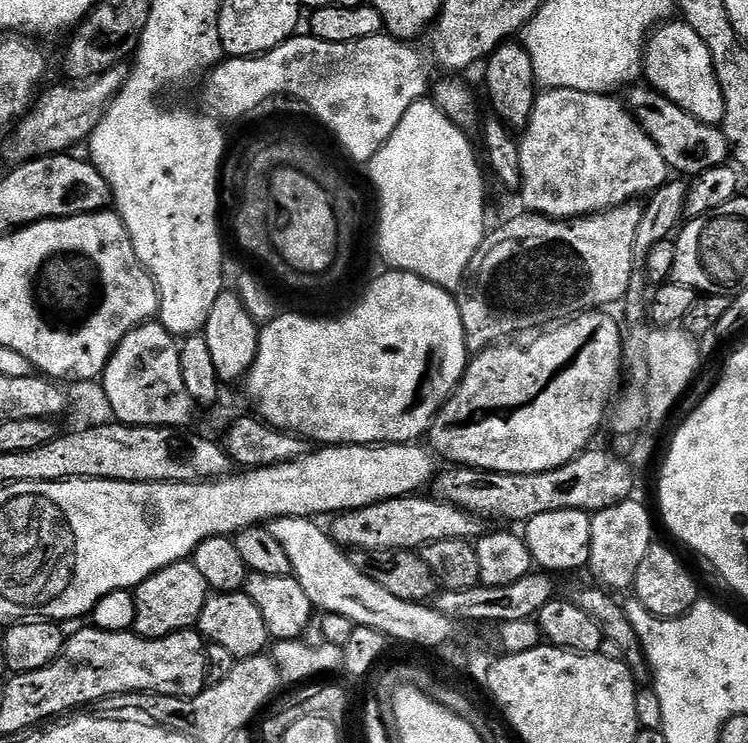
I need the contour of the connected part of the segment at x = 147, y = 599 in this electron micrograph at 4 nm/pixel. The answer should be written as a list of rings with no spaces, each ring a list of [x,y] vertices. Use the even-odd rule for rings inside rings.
[[[191,558],[174,562],[143,580],[134,590],[136,617],[132,628],[136,635],[144,636],[147,640],[166,638],[175,632],[195,629],[202,614],[202,606],[206,606],[209,595],[210,589],[206,578],[202,578],[202,573],[198,566],[194,566]]]

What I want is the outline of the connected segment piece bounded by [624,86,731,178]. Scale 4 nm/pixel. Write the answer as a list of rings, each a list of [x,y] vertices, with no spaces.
[[[643,86],[631,87],[624,97],[625,107],[635,117],[636,121],[646,130],[647,136],[658,146],[663,160],[671,171],[676,171],[695,178],[706,170],[729,161],[731,152],[721,127],[703,123],[688,112],[682,110],[676,103],[670,102],[655,89]]]

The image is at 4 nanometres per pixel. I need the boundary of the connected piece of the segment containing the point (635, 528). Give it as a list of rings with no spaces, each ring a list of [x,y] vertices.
[[[629,498],[601,512],[591,513],[591,518],[592,541],[587,571],[592,572],[596,579],[593,581],[605,590],[631,589],[638,566],[642,566],[642,558],[646,558],[654,543],[652,516],[647,506],[639,504],[636,498]]]

